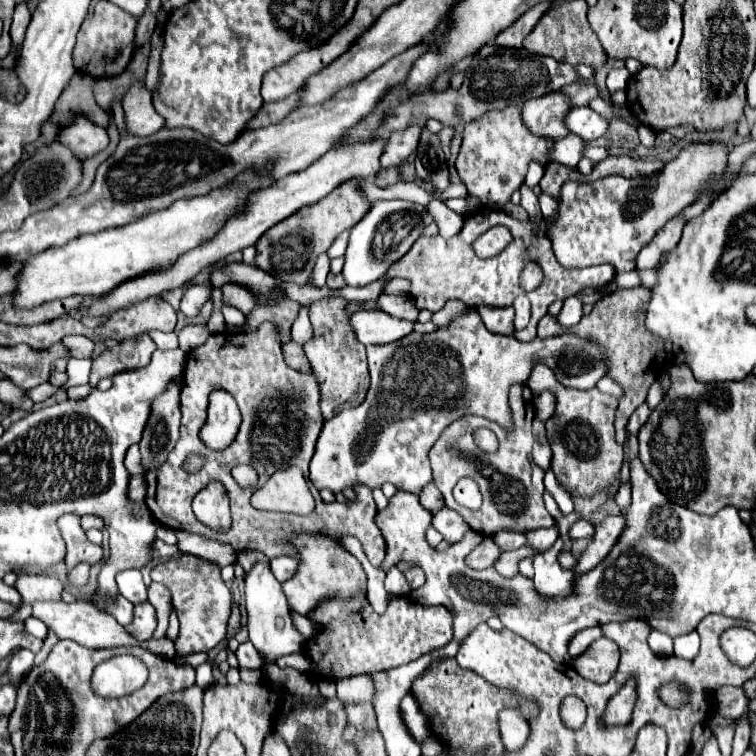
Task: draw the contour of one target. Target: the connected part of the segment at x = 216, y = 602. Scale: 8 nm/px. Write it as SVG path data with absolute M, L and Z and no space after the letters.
M183 553L181 557L157 563L151 569L151 579L163 583L173 597L173 605L177 609L177 617L181 623L179 635L173 641L177 655L209 651L225 639L227 621L231 615L231 591L223 583L221 567L217 563L201 559L197 555Z

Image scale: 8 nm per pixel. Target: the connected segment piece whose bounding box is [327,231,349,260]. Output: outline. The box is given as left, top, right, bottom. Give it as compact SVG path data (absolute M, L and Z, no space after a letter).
M347 231L347 233L341 233L341 235L339 235L339 239L335 239L333 247L327 251L327 255L330 260L333 257L343 256L343 253L345 253L345 247L347 247L347 239L349 239L349 231Z

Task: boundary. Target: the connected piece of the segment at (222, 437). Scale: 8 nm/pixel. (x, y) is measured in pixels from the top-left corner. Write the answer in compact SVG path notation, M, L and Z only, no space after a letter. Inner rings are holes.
M213 391L209 395L207 425L201 431L201 439L211 449L225 449L237 435L241 415L235 399L227 391Z

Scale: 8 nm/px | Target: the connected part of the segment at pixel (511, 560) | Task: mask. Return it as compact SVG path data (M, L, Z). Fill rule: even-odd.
M519 547L519 549L515 549L515 551L503 551L501 555L499 555L499 559L495 561L495 571L499 573L499 575L503 575L503 577L515 577L517 575L517 563L523 559L523 557L529 557L529 555L533 555L533 551L531 549L527 549L527 547Z

